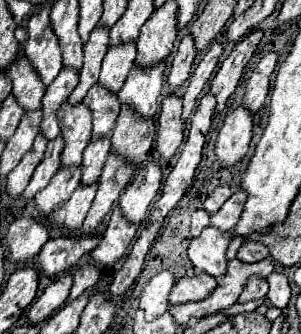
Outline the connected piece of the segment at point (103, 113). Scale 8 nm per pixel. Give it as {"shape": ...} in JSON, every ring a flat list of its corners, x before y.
{"shape":[[93,85,89,89,89,93,85,95,83,103,93,113,93,135,91,135,91,141,107,137,113,131,115,119,117,119,119,109,121,109,121,105,117,101,117,95,107,91,107,89,101,89,101,85]]}

